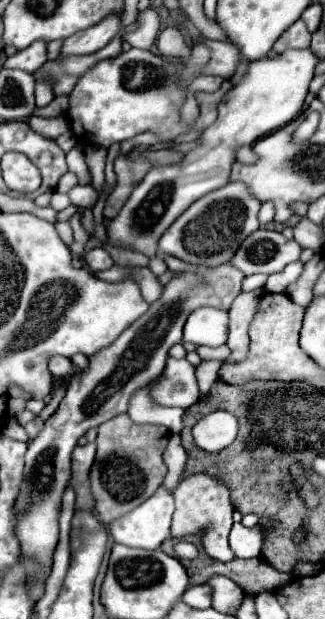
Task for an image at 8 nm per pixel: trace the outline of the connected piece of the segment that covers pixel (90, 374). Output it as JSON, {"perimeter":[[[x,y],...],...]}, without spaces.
{"perimeter":[[[222,264],[216,268],[202,266],[200,272],[178,274],[166,284],[162,298],[154,302],[140,320],[136,320],[128,330],[124,330],[114,344],[90,356],[90,366],[70,378],[66,396],[62,398],[56,414],[46,420],[44,430],[28,446],[24,470],[26,478],[16,502],[16,534],[22,542],[22,550],[28,556],[36,556],[36,560],[40,560],[42,570],[34,576],[38,582],[46,582],[50,574],[52,554],[58,544],[58,516],[62,494],[70,484],[68,480],[72,474],[70,454],[76,448],[78,440],[90,428],[96,428],[102,422],[126,412],[130,394],[148,384],[158,374],[162,374],[168,350],[176,342],[180,342],[188,314],[200,306],[228,310],[234,298],[240,294],[242,278],[244,274],[232,264]]]}

